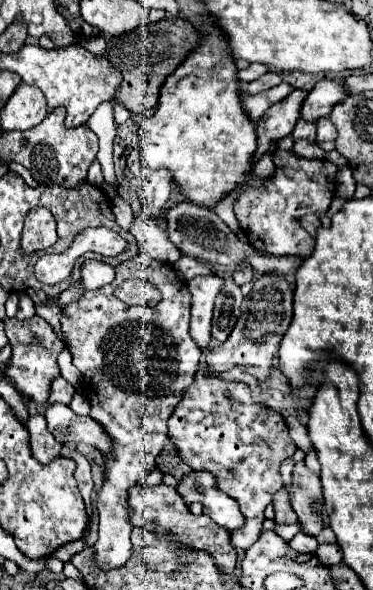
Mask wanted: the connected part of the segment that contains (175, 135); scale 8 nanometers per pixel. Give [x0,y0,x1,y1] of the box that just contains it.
[139,17,257,209]

